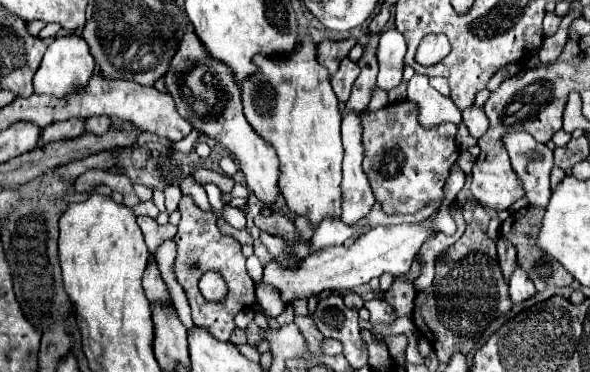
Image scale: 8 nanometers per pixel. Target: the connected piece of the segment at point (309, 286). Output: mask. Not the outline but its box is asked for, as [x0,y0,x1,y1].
[264,218,438,304]

